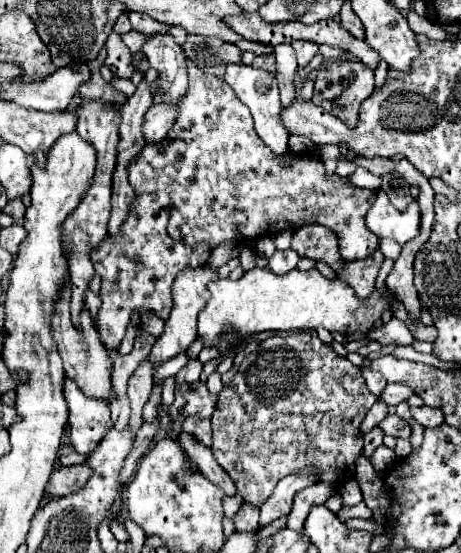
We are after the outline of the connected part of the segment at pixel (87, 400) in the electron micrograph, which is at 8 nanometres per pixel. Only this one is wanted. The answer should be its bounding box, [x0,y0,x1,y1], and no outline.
[64,378,112,456]

